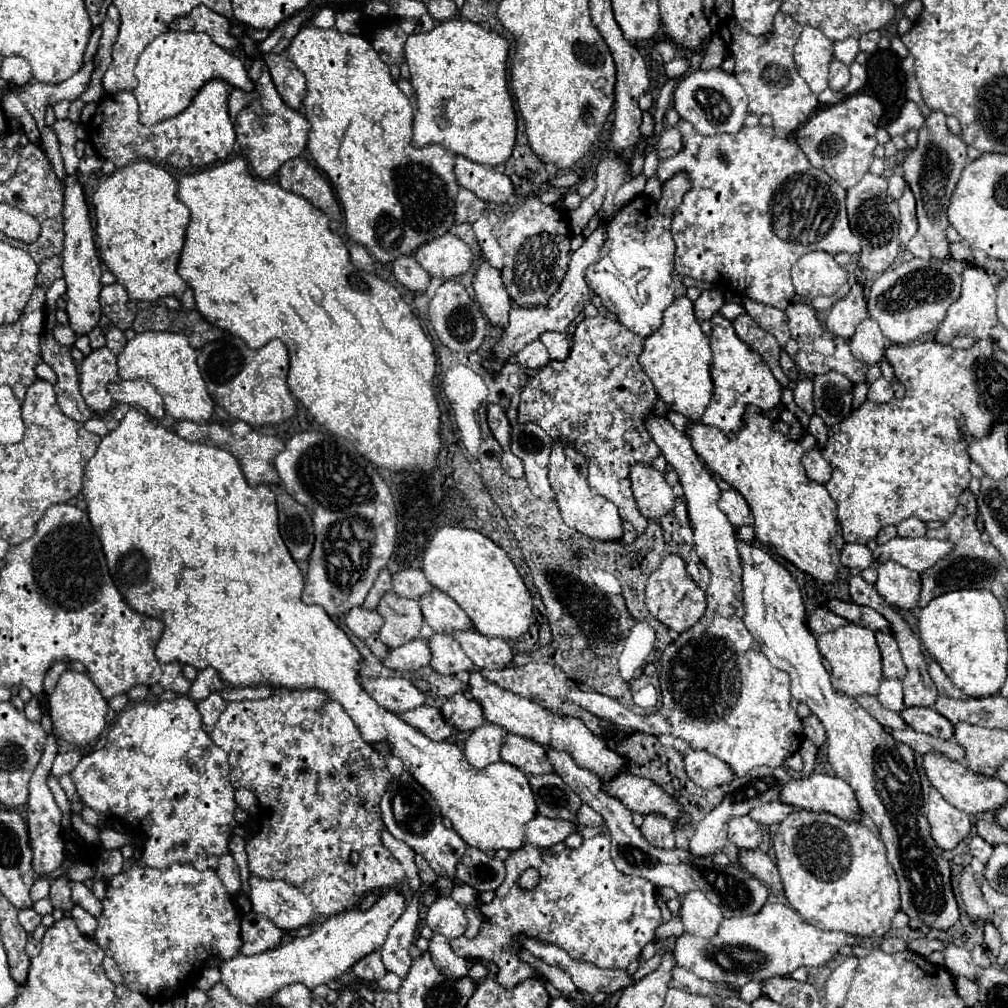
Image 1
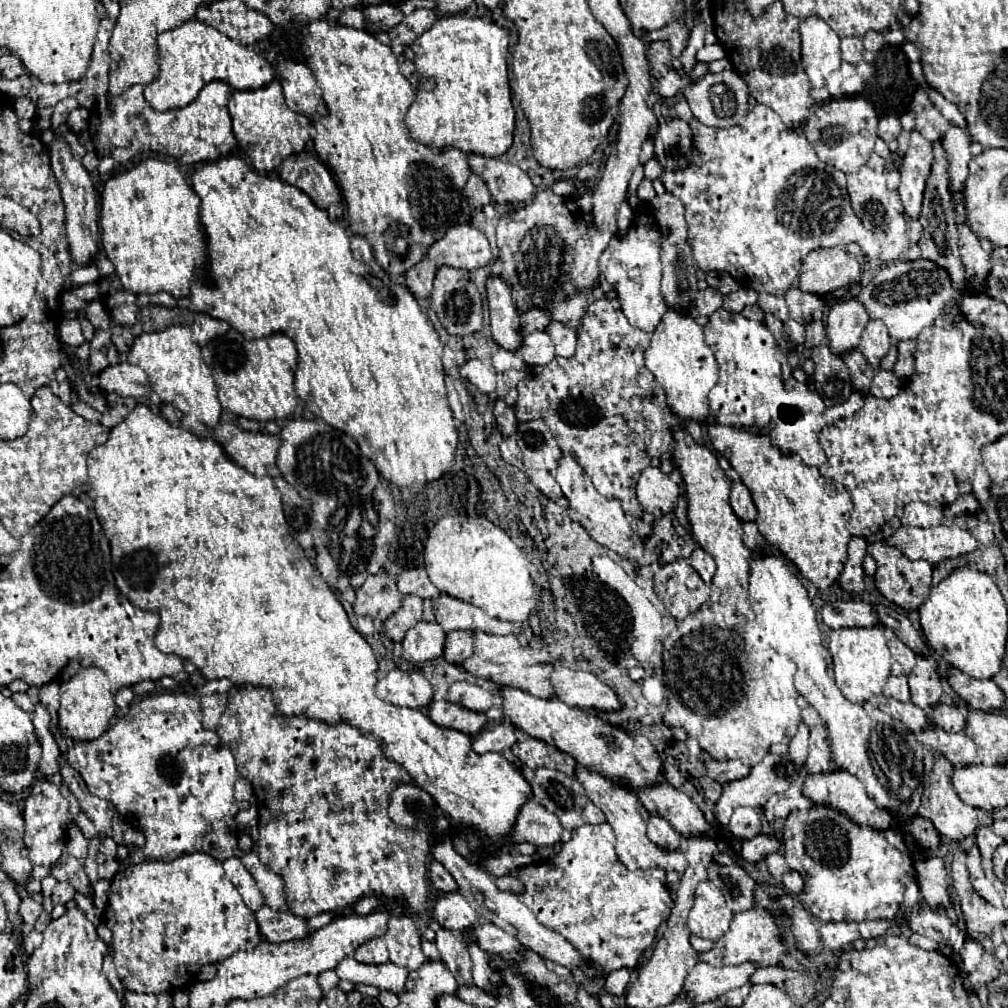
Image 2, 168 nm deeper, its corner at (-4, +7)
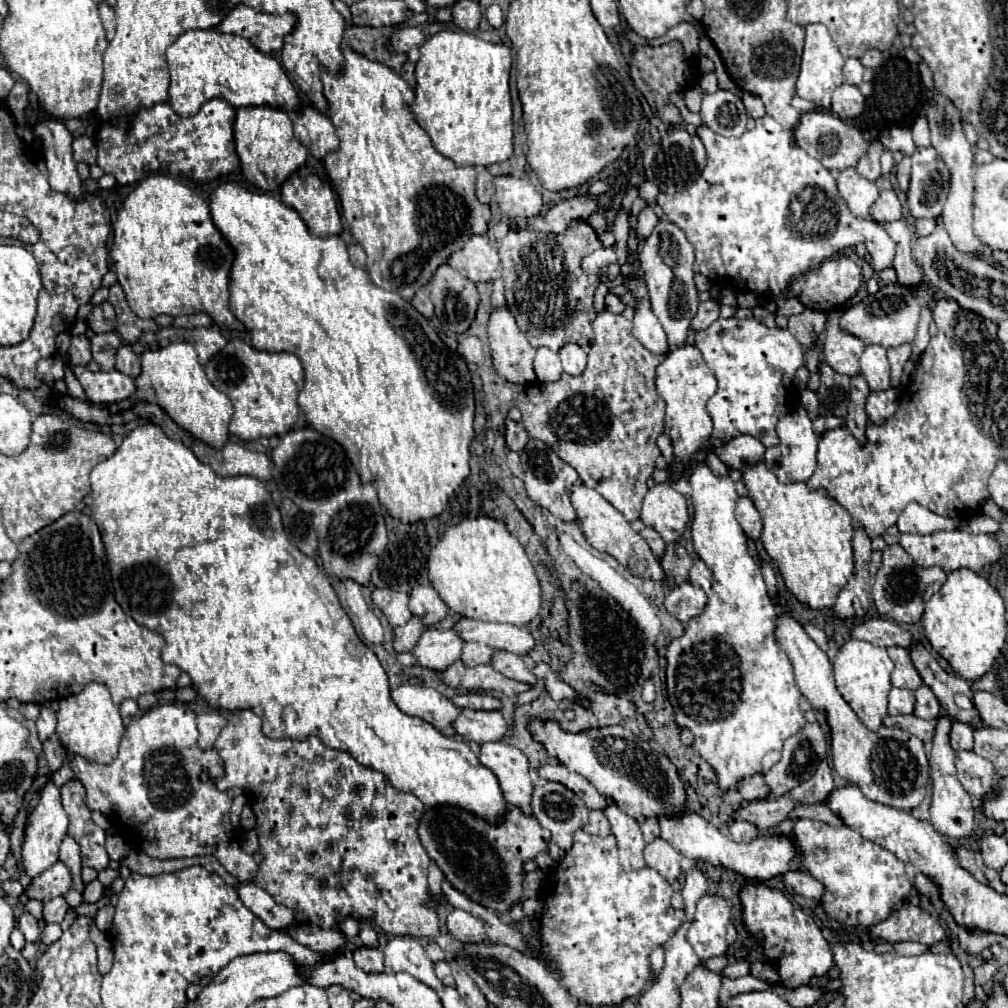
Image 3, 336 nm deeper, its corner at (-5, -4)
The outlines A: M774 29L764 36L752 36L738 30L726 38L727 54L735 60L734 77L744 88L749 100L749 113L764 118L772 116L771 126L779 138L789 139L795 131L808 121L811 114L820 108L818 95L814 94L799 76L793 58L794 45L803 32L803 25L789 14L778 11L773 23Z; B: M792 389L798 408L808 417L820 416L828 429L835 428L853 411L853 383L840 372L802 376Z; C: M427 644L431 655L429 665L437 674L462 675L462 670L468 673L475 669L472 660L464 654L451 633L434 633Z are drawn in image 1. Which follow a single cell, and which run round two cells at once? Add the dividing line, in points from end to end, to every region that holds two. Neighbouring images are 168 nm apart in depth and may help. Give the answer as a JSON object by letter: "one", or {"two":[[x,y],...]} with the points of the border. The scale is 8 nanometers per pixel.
{"A":"one","B":{"two":[[812,376],[812,403],[815,413]]},"C":"one"}

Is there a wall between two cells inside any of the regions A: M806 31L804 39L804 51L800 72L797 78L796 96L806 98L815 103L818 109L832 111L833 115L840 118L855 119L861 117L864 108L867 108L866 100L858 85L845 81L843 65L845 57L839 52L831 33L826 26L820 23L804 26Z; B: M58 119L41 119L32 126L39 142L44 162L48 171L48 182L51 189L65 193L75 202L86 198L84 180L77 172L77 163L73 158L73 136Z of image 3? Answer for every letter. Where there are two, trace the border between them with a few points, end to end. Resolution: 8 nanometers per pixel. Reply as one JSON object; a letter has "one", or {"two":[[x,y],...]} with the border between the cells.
{"A":{"two":[[845,82],[841,83],[831,93],[830,110]]},"B":"one"}

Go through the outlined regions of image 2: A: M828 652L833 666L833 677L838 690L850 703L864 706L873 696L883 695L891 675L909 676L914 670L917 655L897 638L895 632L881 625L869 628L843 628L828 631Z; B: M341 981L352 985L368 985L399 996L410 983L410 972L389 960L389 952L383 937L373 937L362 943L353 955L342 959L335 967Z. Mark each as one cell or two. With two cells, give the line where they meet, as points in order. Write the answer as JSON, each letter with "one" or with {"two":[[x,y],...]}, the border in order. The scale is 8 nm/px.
{"A":{"two":[[884,628],[883,634],[892,659],[890,666],[891,674]]},"B":{"two":[[353,955],[360,962],[380,963],[389,960]]}}

